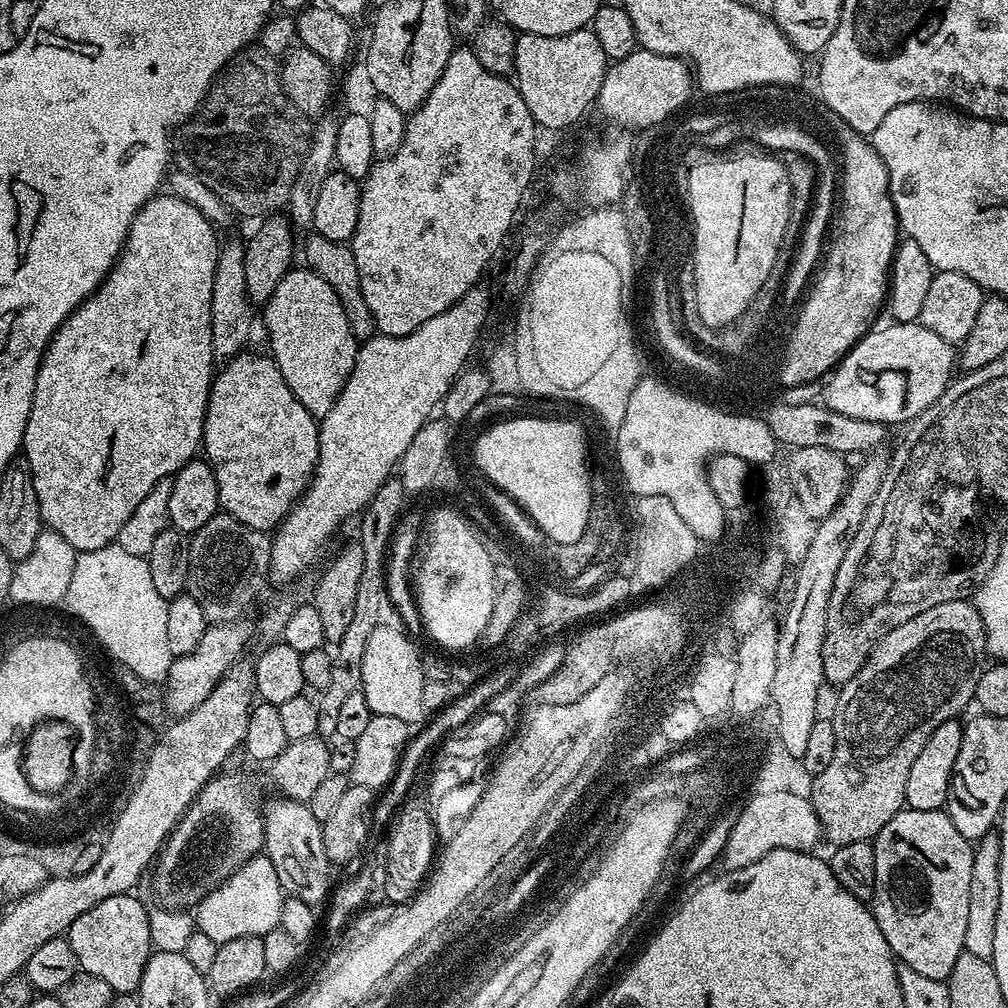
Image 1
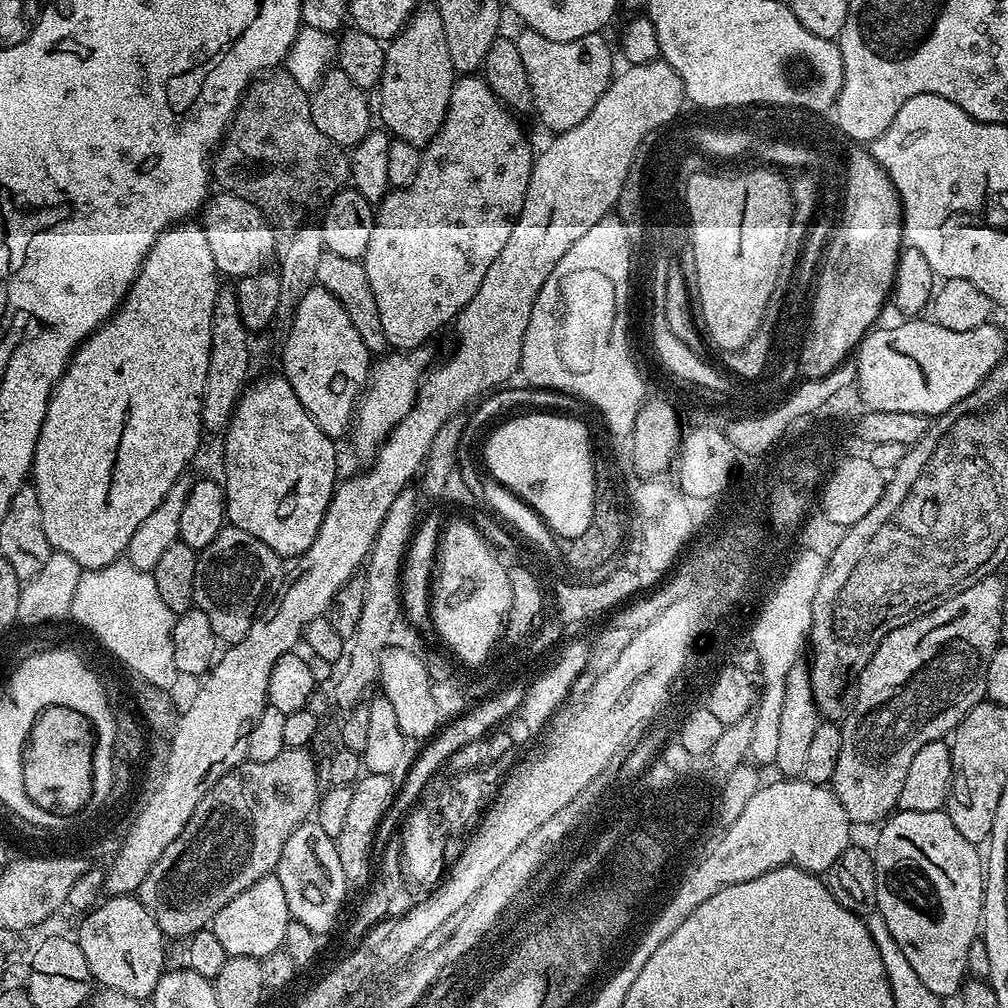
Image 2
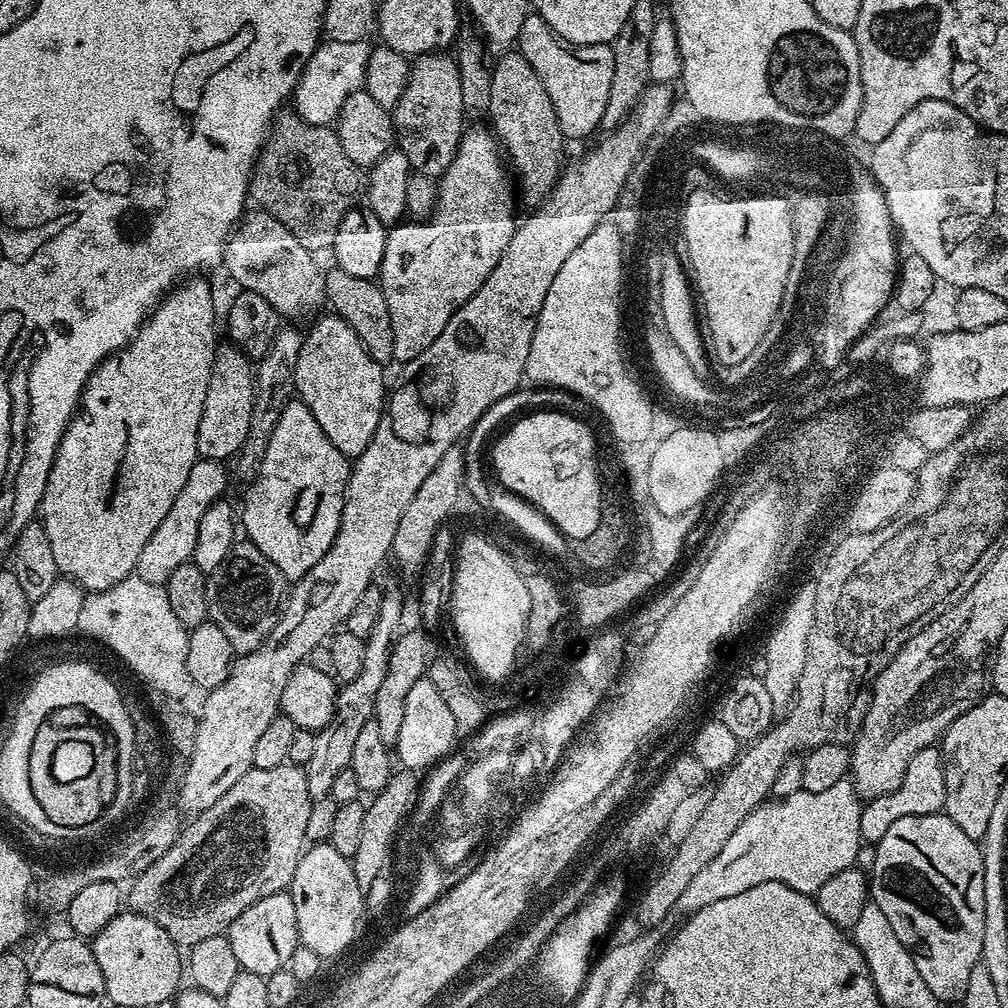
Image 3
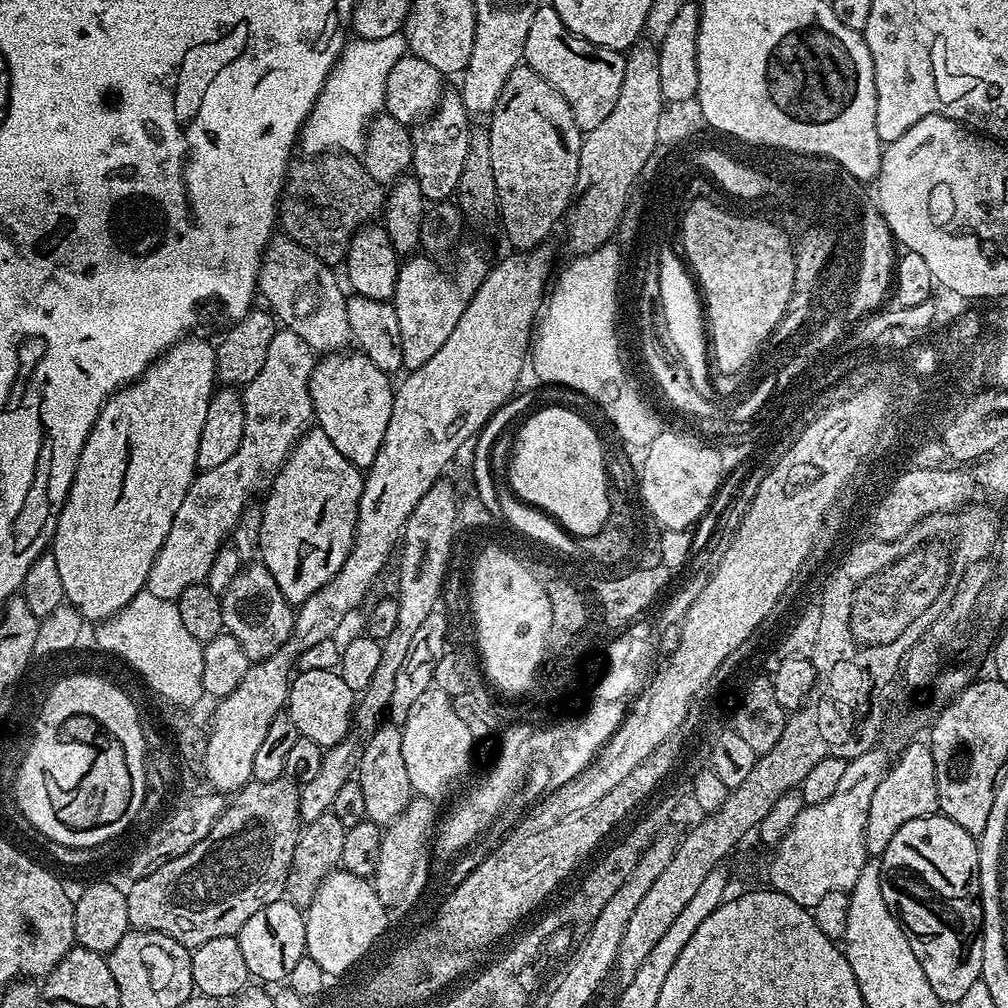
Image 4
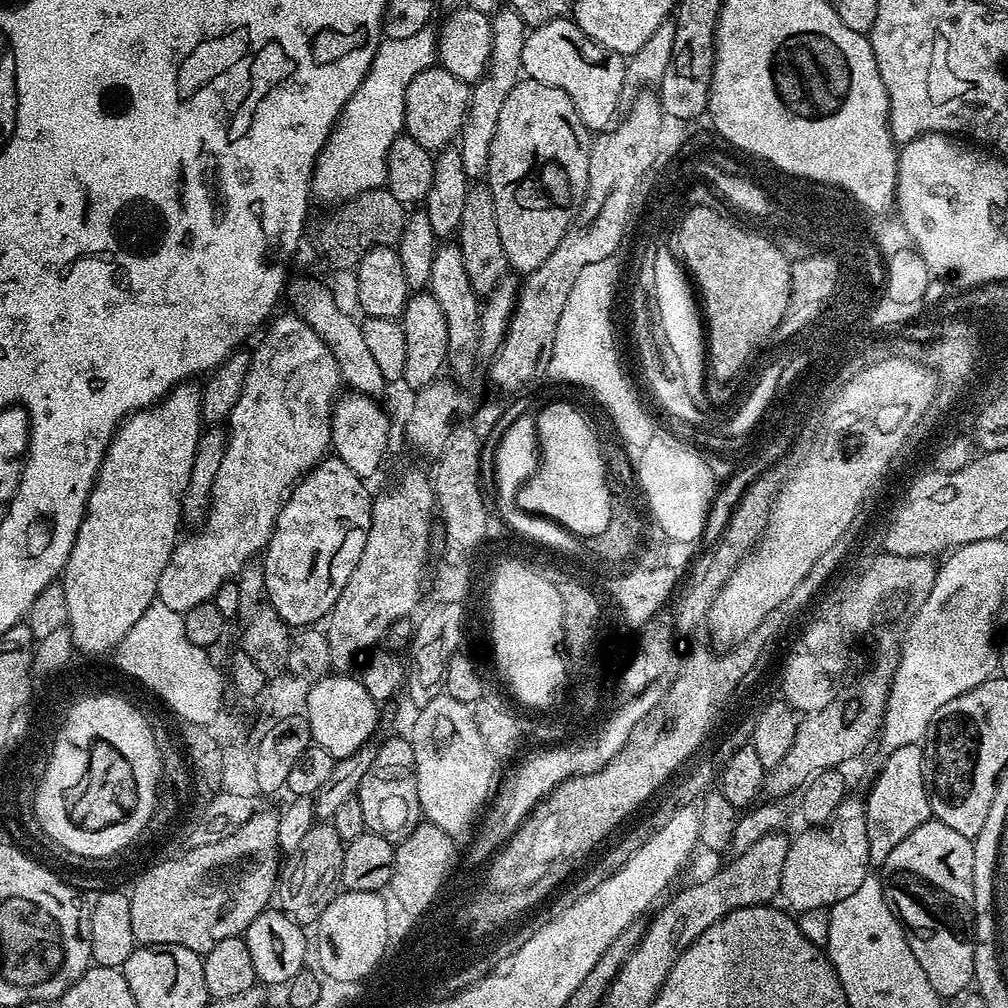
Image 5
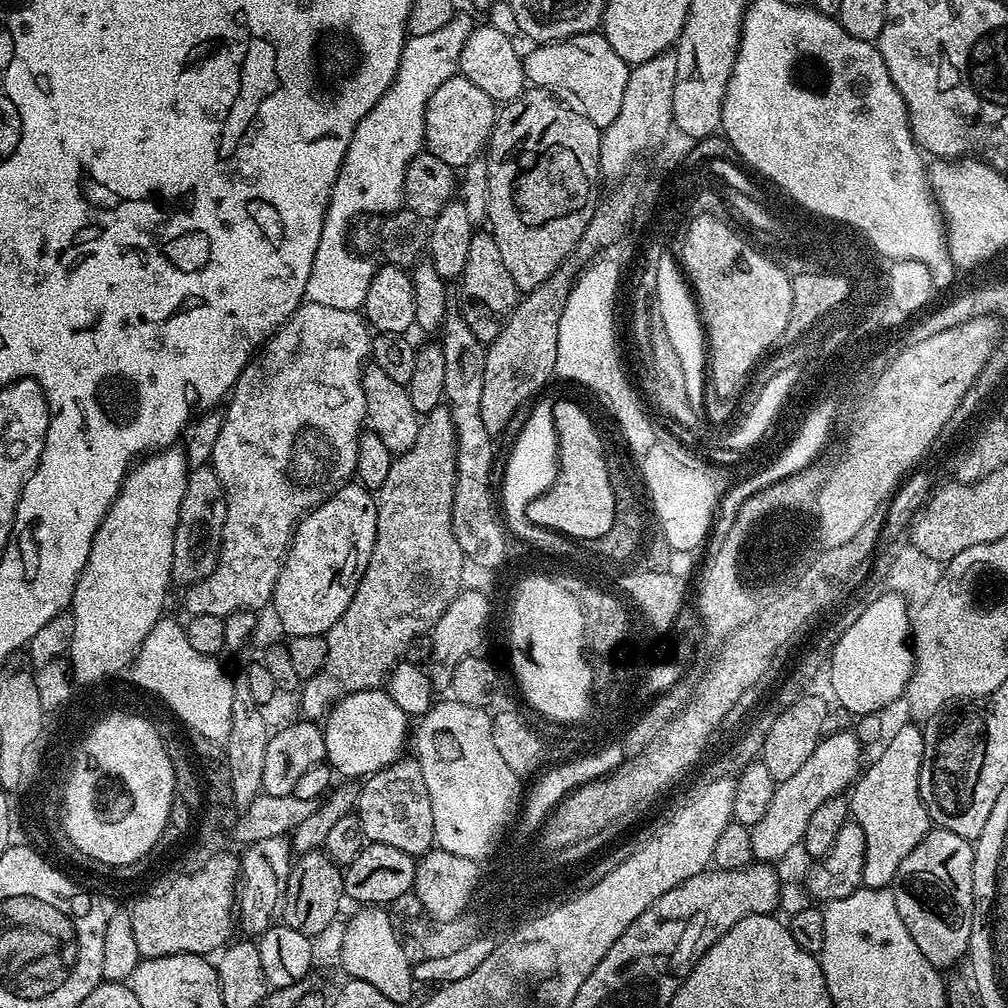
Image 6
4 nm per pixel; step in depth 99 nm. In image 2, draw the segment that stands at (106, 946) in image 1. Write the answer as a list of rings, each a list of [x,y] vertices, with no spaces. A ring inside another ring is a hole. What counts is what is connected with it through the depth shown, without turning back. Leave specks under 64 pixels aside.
[[[135,895],[108,896],[83,917],[78,943],[86,954],[93,981],[100,988],[119,990],[130,998],[144,1002],[149,999],[166,971],[164,965],[164,931],[140,904]]]

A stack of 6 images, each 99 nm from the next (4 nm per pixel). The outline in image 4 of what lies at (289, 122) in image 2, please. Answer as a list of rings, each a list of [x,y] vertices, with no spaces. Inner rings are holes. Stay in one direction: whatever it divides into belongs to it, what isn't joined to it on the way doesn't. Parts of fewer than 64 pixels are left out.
[[[325,154],[315,162],[308,162],[312,164],[296,164],[293,163],[289,167],[288,175],[286,177],[286,191],[283,193],[280,201],[280,207],[278,209],[278,224],[282,229],[285,228],[287,239],[294,241],[295,244],[301,244],[306,250],[310,250],[310,254],[314,254],[320,260],[324,261],[329,266],[336,266],[336,263],[343,261],[348,255],[348,244],[352,240],[352,235],[359,230],[359,228],[365,227],[369,222],[381,215],[384,211],[384,201],[386,199],[385,185],[379,184],[374,178],[370,178],[370,174],[364,169],[363,163],[357,157],[347,154]]]

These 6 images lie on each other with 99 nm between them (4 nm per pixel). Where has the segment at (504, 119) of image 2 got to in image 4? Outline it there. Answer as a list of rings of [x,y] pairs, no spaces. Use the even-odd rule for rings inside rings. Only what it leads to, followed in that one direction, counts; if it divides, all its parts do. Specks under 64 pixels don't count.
[[[462,248],[459,249],[460,261],[456,264],[456,273],[453,276],[447,276],[436,265],[439,263],[427,254],[413,254],[400,265],[398,282],[394,286],[390,302],[398,314],[398,330],[402,330],[402,362],[405,369],[426,366],[426,362],[430,362],[430,358],[434,358],[434,354],[442,350],[446,338],[450,338],[454,331],[454,326],[458,326],[458,318],[462,318],[462,310],[466,310],[468,300],[474,298],[478,286],[482,286],[482,282],[488,276],[490,264],[489,261],[484,261],[483,254],[476,248]]]

